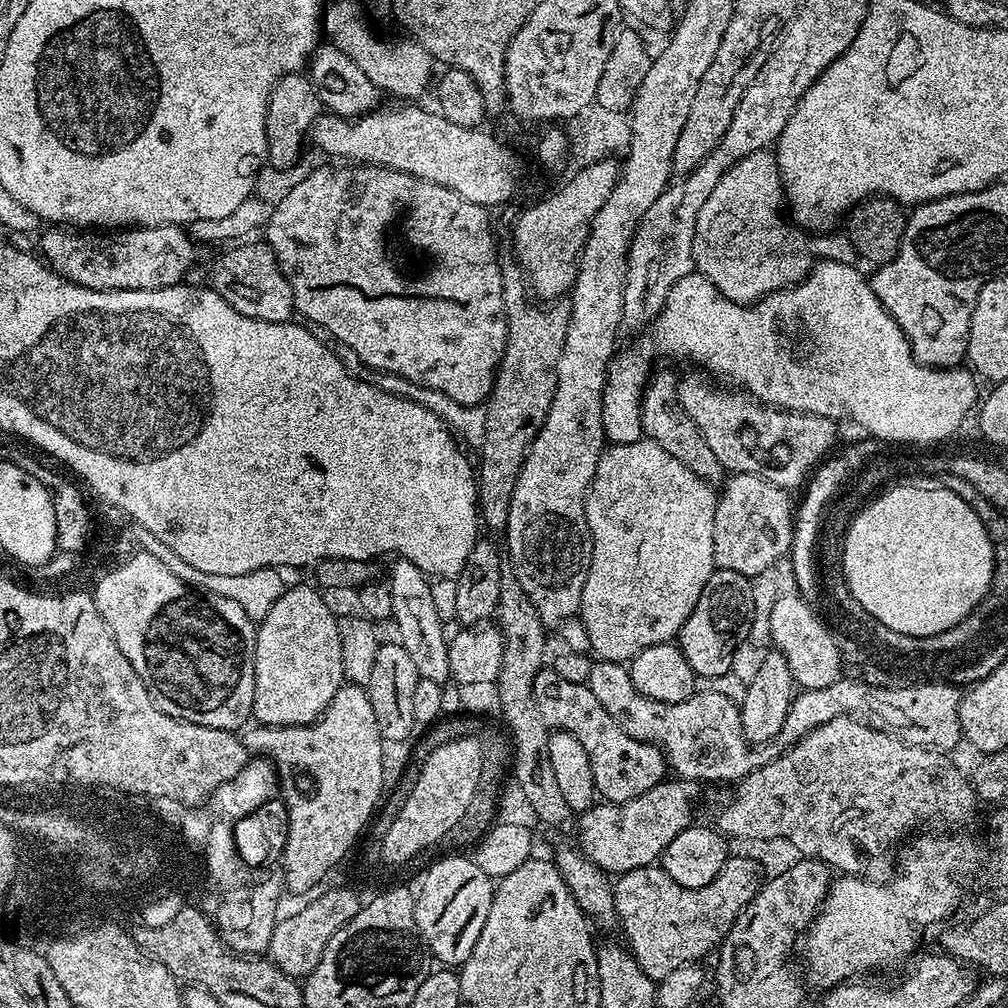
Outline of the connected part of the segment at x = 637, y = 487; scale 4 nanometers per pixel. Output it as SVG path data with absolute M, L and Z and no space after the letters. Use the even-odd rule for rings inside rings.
M642 438L638 442L612 444L605 447L604 453L598 458L598 470L594 470L594 478L590 482L584 499L586 522L592 535L592 557L590 558L590 570L586 574L586 586L582 586L582 602L578 613L578 620L584 623L584 632L588 635L589 646L587 647L599 659L630 662L638 653L646 650L646 646L666 644L679 637L686 618L690 618L694 606L698 606L702 586L710 582L710 574L717 569L714 558L714 510L717 499L717 493L711 485L708 485L702 478L698 478L698 474L686 470L686 466L682 466L682 462L674 458L674 454L666 454L666 450L658 446L658 442Z

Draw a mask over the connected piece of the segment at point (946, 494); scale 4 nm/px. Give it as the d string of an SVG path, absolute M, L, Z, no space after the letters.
M892 486L851 517L842 537L842 573L855 599L882 626L914 636L936 636L967 618L992 586L993 554L988 532L970 506L948 489Z

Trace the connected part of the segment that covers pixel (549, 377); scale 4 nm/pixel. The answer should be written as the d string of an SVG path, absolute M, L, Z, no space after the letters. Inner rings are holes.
M501 255L499 261L504 287L503 317L508 321L508 337L500 367L496 370L492 393L483 405L486 434L478 446L480 468L478 464L476 499L483 527L485 524L490 531L503 533L508 527L510 498L514 498L514 486L518 482L528 447L546 422L546 414L554 402L558 358L562 358L572 306L568 302L552 302L547 306L531 304L524 269L511 255Z

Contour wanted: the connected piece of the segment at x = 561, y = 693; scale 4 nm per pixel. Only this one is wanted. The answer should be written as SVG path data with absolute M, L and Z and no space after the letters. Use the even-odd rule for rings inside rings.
M541 670L534 678L532 693L538 714L542 714L542 722L546 722L548 729L574 734L574 738L582 742L582 750L586 750L586 758L590 758L590 770L594 770L597 793L607 803L621 804L638 798L665 779L669 766L663 751L655 744L626 734L626 730L606 714L587 684L566 682L566 678L554 670Z

